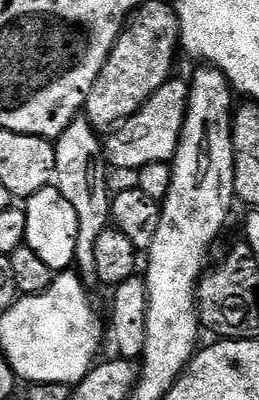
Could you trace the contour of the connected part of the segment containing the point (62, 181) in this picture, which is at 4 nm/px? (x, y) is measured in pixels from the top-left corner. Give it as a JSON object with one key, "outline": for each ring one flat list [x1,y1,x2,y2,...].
{"outline":[[85,117,74,120,55,144,57,186,65,195,65,199,69,199,73,204,80,217,79,237,91,235,99,239,99,235,108,228,112,218,113,197,108,189,109,164,105,156,104,144,98,132]]}

